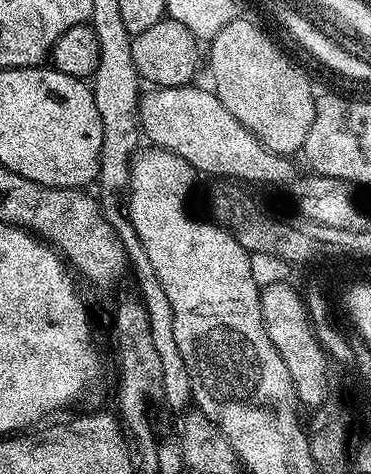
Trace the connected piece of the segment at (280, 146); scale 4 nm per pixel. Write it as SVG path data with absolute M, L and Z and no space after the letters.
M238 19L222 27L210 41L212 54L206 57L207 68L208 65L212 68L210 85L222 107L226 107L226 111L230 111L230 115L234 115L234 119L238 119L238 123L242 123L242 127L254 134L271 153L299 154L306 143L306 135L310 135L310 123L314 123L317 94L312 93L312 85L297 62L284 61L279 54L281 46L272 42L266 34L264 29L253 28Z

